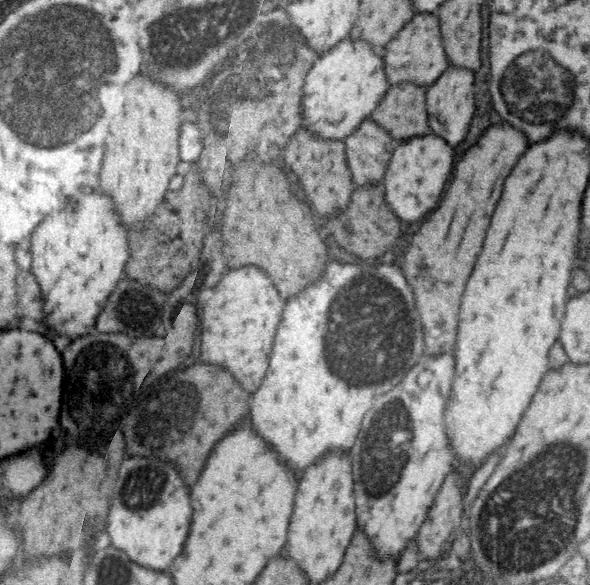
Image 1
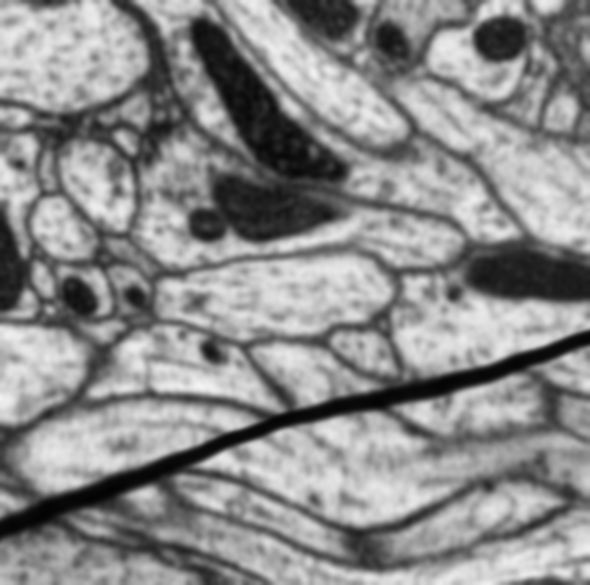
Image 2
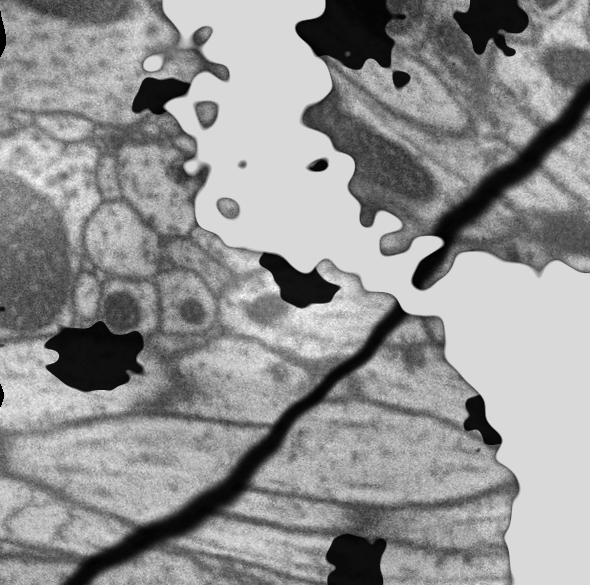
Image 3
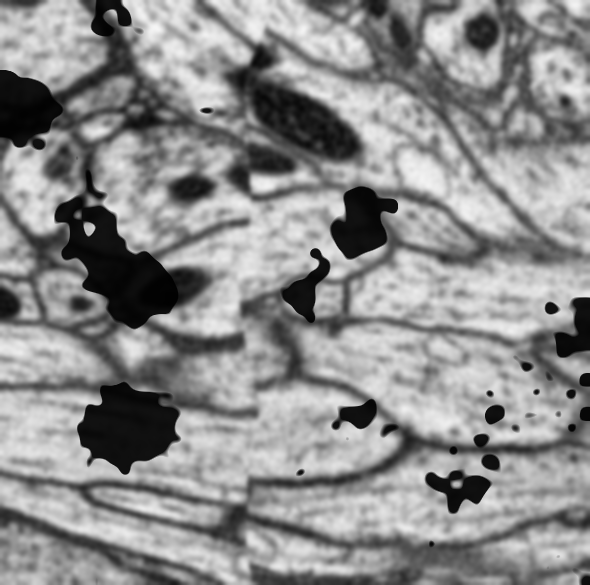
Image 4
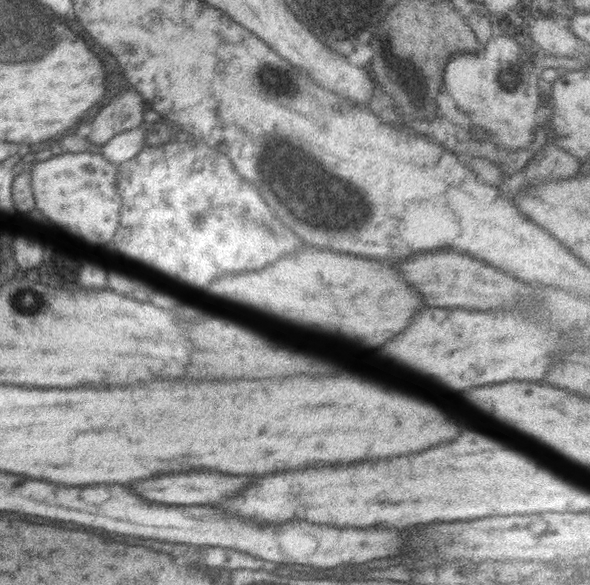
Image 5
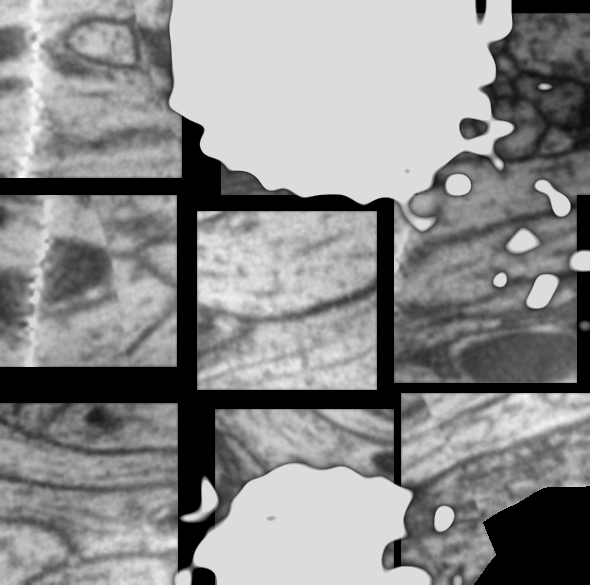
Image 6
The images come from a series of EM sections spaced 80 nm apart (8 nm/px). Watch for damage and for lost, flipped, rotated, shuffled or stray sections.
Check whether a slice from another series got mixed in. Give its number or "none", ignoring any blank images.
1

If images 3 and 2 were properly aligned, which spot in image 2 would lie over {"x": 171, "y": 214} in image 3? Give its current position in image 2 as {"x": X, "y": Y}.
{"x": 109, "y": 214}

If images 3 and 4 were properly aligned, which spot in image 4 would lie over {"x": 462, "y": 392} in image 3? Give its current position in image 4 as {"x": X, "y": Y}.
{"x": 371, "y": 359}

